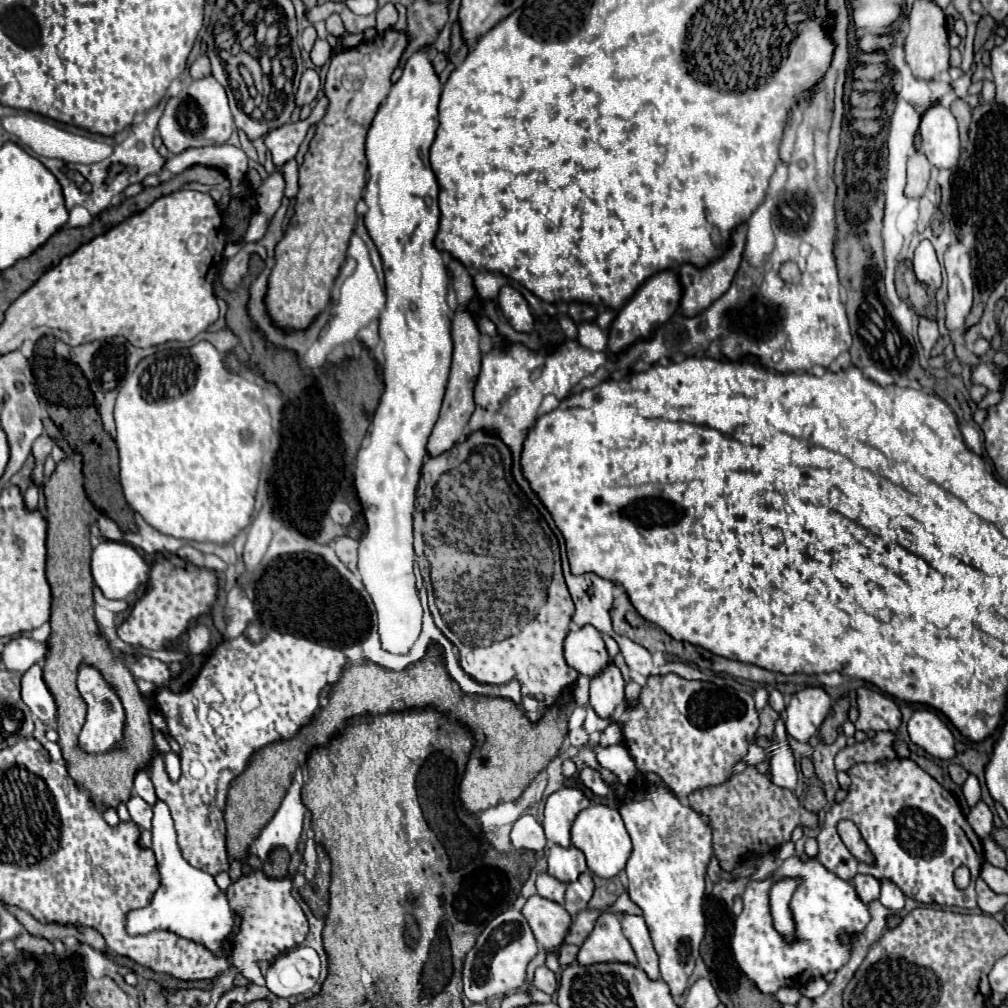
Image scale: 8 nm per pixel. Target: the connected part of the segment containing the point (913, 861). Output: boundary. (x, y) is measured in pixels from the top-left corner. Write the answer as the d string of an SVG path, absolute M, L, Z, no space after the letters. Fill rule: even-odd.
M910 758L856 764L848 774L852 786L848 796L842 802L832 804L826 814L824 828L816 838L820 844L816 860L844 880L852 880L856 874L892 880L908 898L922 904L976 908L974 882L984 862L984 850L980 838L962 814L958 800ZM840 820L852 820L858 826L862 838L876 856L874 866L858 862L848 852L836 832ZM960 866L968 866L972 874L972 882L966 890L958 890L952 880L954 870Z

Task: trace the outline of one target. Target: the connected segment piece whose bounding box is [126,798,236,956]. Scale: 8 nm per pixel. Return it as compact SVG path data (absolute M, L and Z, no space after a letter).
M158 798L156 804L152 806L152 810L154 810L152 850L154 850L158 866L160 866L162 886L154 894L154 900L150 902L150 906L132 910L128 914L128 920L126 920L128 934L138 936L138 934L148 934L152 930L166 930L166 932L174 932L182 938L200 942L202 946L208 946L208 950L212 950L212 954L216 954L216 956L224 956L226 954L224 940L228 940L228 936L236 924L236 918L228 906L226 894L218 888L218 884L214 882L214 876L190 866L182 858L178 844L176 844L176 830L174 830L174 822L170 818L168 804Z

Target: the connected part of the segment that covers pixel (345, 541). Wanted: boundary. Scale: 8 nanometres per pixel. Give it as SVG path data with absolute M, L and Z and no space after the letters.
M342 536L342 538L336 538L332 542L336 554L340 554L340 560L346 564L346 566L352 566L352 570L356 568L356 562L358 562L358 540L354 538L348 538L348 536Z

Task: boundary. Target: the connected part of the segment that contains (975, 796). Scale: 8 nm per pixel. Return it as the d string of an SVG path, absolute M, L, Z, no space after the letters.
M970 774L968 780L966 780L966 784L962 786L962 790L964 790L964 796L968 800L968 806L974 808L978 804L978 800L980 800L980 784L978 784L978 778L974 774Z

